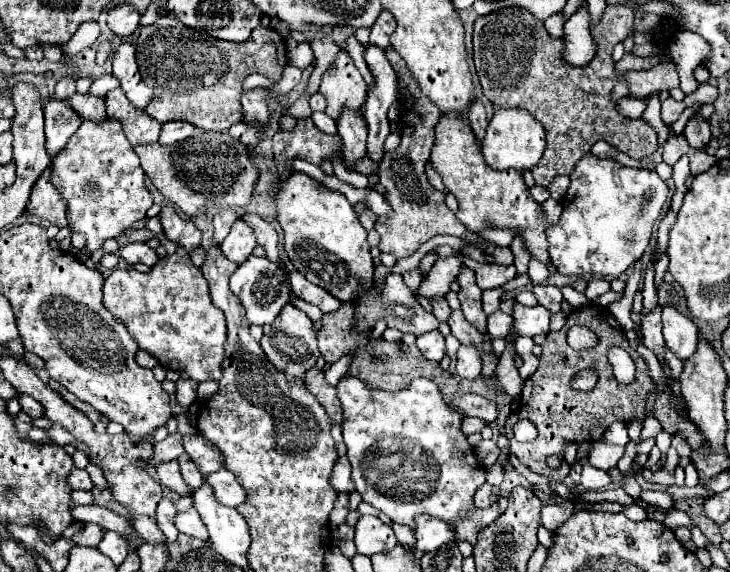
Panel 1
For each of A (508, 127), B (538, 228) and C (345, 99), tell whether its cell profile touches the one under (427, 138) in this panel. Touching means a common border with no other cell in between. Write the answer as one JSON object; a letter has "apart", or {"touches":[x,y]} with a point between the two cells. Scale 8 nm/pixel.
{"A":"apart","B":{"touches":[434,137]},"C":"apart"}

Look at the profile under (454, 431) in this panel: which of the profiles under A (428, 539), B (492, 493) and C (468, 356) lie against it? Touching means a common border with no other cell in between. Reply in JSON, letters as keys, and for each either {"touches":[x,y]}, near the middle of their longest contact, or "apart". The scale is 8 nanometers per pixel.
{"A":{"touches":[437,519]},"B":{"touches":[474,501]},"C":"apart"}

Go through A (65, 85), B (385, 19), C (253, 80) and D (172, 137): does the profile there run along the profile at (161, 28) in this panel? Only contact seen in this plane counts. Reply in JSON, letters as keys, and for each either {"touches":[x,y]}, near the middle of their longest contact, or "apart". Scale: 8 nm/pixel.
{"A":"apart","B":"apart","C":{"touches":[261,75]},"D":{"touches":[183,121]}}

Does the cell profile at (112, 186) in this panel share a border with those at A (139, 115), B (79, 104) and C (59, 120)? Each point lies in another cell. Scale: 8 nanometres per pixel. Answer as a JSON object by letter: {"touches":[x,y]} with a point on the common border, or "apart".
{"A":{"touches":[122,130]},"B":{"touches":[95,121]},"C":{"touches":[69,140]}}

